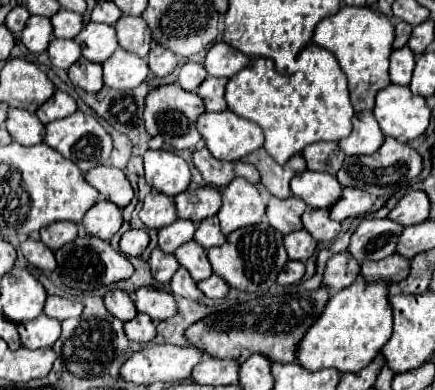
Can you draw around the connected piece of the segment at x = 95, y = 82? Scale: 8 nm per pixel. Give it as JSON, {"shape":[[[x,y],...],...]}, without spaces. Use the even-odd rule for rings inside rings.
{"shape":[[[80,57],[70,69],[68,69],[70,81],[78,87],[82,87],[84,91],[96,93],[104,87],[104,79],[102,79],[102,65],[98,63],[90,63],[84,57]]]}

